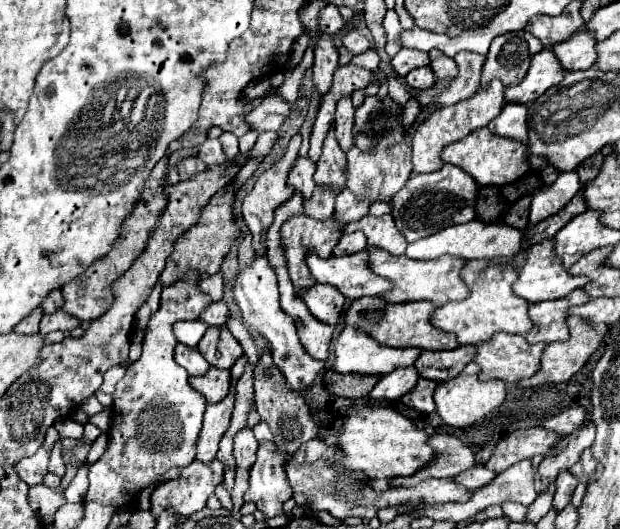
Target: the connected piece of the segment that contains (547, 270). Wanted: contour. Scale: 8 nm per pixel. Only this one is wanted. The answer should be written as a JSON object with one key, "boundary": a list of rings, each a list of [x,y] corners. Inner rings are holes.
{"boundary":[[[551,239],[533,245],[527,255],[525,255],[525,263],[517,269],[519,277],[513,283],[513,293],[529,303],[537,303],[537,301],[547,301],[547,299],[561,299],[567,293],[583,287],[587,281],[583,277],[571,277],[567,273],[567,269],[559,267],[559,259],[555,259],[555,255],[551,255]]]}

